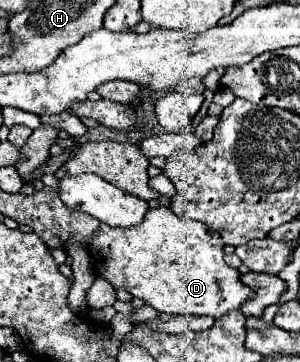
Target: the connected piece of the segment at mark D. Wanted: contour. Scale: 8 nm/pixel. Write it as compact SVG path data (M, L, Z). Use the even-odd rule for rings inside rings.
M158 206L150 208L140 226L132 228L110 228L100 224L96 238L90 242L88 250L94 254L94 270L98 276L110 280L114 288L126 288L134 298L142 298L158 312L168 314L190 314L190 316L212 316L220 318L230 310L238 310L246 300L254 298L256 292L250 290L242 280L236 268L226 266L224 262L224 244L220 234L210 230L206 224L192 218L178 218L170 208Z

